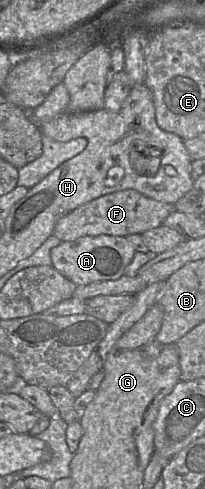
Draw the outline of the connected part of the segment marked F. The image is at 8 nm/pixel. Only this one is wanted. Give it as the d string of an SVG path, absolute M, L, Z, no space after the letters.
M134 189L116 191L93 199L61 217L55 224L53 235L65 242L76 240L82 236L126 237L131 234L142 234L160 226L175 210L174 205L157 201Z

